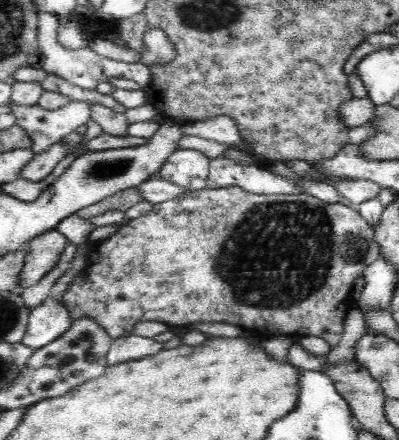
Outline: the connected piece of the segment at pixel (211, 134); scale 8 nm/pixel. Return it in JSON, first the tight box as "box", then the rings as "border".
{"box":[181,115,243,147],"border":[[[219,115],[209,121],[183,123],[181,130],[183,135],[196,135],[213,141],[217,140],[227,147],[238,147],[243,142],[237,122],[227,115]]]}

